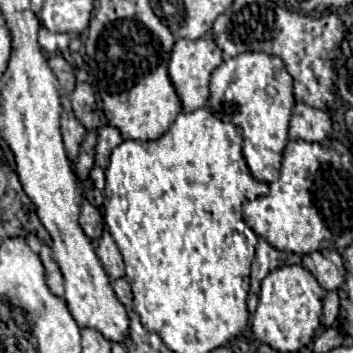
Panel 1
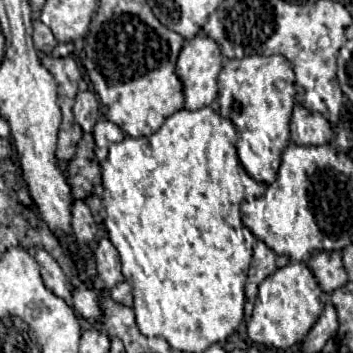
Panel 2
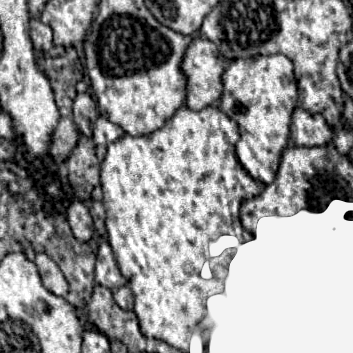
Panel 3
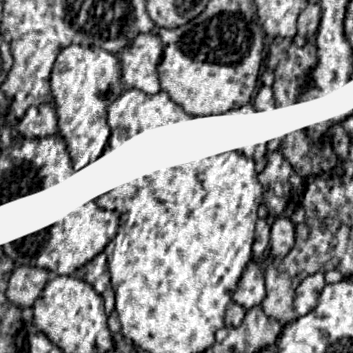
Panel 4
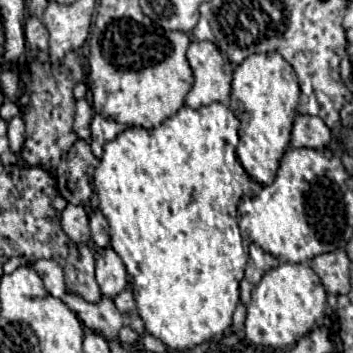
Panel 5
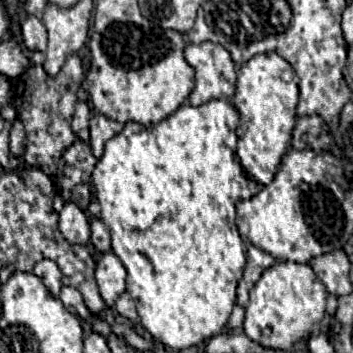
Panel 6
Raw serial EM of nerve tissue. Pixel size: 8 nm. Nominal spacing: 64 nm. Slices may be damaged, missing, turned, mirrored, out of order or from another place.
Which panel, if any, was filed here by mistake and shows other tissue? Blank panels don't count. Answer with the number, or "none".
none

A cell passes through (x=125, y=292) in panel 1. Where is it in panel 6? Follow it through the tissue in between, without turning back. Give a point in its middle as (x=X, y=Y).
(x=125, y=305)

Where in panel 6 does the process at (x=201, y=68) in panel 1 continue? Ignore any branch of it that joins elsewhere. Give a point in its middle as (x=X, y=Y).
(x=216, y=75)

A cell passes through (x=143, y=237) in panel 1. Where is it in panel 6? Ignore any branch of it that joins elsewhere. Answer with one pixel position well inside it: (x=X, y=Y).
(x=167, y=191)

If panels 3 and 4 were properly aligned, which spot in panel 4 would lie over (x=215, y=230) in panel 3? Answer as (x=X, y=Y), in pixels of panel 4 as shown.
(x=140, y=238)

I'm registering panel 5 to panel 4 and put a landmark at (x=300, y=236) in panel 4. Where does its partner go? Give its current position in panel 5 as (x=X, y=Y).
(x=58, y=221)

